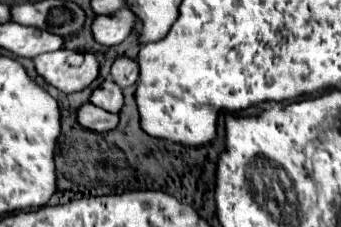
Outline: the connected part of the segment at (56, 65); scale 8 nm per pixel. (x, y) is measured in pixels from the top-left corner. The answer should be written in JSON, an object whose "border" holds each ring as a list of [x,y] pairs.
{"border":[[[67,48],[41,54],[33,58],[33,62],[37,72],[65,94],[81,92],[99,76],[101,70],[101,64],[93,52],[77,52]]]}

